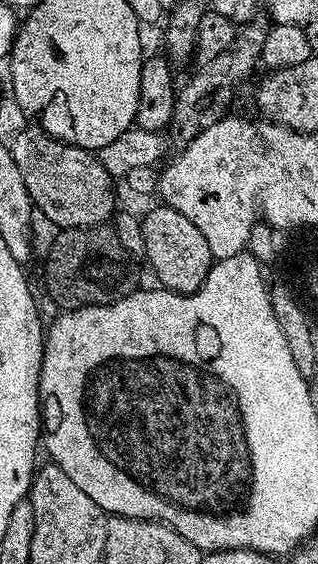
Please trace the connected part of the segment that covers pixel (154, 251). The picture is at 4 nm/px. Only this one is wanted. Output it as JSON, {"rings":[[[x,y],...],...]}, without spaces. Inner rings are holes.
{"rings":[[[156,204],[147,215],[143,214],[142,226],[146,261],[151,261],[155,274],[159,277],[158,285],[168,290],[176,290],[179,294],[192,294],[205,284],[209,276],[213,259],[209,252],[209,244],[200,230],[179,210],[162,204]]]}

